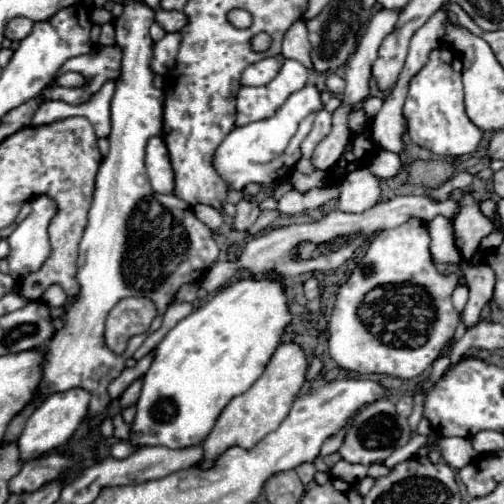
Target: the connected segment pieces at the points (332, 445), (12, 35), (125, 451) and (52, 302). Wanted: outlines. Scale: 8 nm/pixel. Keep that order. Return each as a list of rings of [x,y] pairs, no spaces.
[[[341,429],[337,435],[333,435],[333,437],[329,437],[329,439],[325,441],[325,443],[323,443],[323,447],[321,447],[321,453],[319,453],[319,457],[325,457],[325,455],[331,455],[331,453],[335,453],[335,451],[341,447],[341,443],[343,443],[345,431],[347,431],[347,429]]]
[[[15,17],[15,19],[9,21],[5,37],[9,37],[11,41],[21,41],[33,31],[33,25],[35,23],[31,19],[27,19],[27,17]]]
[[[127,441],[115,443],[115,445],[111,447],[111,457],[115,457],[115,459],[125,459],[125,457],[129,457],[135,449],[137,449],[137,447],[133,447],[133,445],[127,443]]]
[[[51,285],[43,293],[43,303],[47,303],[49,307],[63,307],[67,303],[67,293],[63,291],[61,285]]]

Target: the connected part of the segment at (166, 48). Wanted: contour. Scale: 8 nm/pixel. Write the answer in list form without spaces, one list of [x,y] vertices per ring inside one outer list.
[[[167,33],[155,47],[155,57],[151,63],[151,69],[157,75],[167,75],[169,69],[175,65],[175,57],[179,51],[179,43],[181,43],[181,35],[179,33]]]

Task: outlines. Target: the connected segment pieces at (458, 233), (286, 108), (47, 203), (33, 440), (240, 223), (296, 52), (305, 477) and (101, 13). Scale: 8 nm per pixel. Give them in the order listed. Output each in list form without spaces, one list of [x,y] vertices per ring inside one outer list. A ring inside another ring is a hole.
[[[467,193],[465,199],[461,201],[461,211],[453,221],[453,227],[455,227],[455,243],[463,259],[469,261],[477,253],[479,241],[493,231],[493,221],[483,217],[483,213],[479,211],[479,203],[473,199],[471,193]]]
[[[305,85],[301,91],[293,93],[271,119],[235,127],[213,153],[215,171],[229,185],[229,189],[243,189],[249,183],[271,185],[275,181],[287,179],[295,163],[301,159],[299,145],[310,131],[317,111],[321,109],[323,103],[317,87]]]
[[[39,195],[31,201],[31,205],[33,211],[7,237],[11,245],[7,257],[9,275],[17,283],[21,283],[29,273],[37,271],[51,255],[47,227],[57,213],[57,203],[47,195]]]
[[[69,389],[63,393],[55,393],[51,397],[47,397],[35,411],[33,415],[27,419],[27,425],[17,441],[19,445],[19,453],[21,453],[21,461],[29,461],[35,459],[43,453],[49,453],[57,447],[61,447],[81,425],[81,421],[87,415],[87,407],[89,407],[89,399],[91,395],[85,389]]]
[[[243,199],[237,203],[237,215],[233,219],[233,231],[247,231],[259,217],[259,205],[257,201]]]
[[[299,19],[295,25],[291,25],[291,29],[285,33],[283,39],[283,57],[285,59],[297,59],[299,63],[303,63],[307,69],[311,69],[311,43],[307,37],[307,29],[305,29],[305,19]]]
[[[303,463],[303,465],[299,465],[295,471],[297,471],[297,475],[299,475],[301,483],[305,483],[305,485],[309,485],[309,483],[313,481],[315,473],[317,473],[317,469],[315,469],[315,465],[313,465],[313,463]]]
[[[91,9],[89,11],[89,19],[93,23],[97,23],[97,25],[105,25],[105,23],[113,21],[113,15],[107,9]]]

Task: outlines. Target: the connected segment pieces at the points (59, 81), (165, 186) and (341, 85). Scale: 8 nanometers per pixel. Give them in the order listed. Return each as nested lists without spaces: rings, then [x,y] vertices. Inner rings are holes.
[[[63,73],[55,79],[55,85],[61,85],[61,87],[79,87],[83,83],[85,79],[79,73]]]
[[[153,137],[147,143],[147,157],[145,157],[145,169],[151,181],[151,187],[157,193],[173,193],[173,173],[171,173],[171,161],[167,161],[167,147],[163,145],[161,137]]]
[[[329,73],[327,75],[327,89],[335,95],[341,95],[343,89],[345,89],[345,81],[337,73]]]

